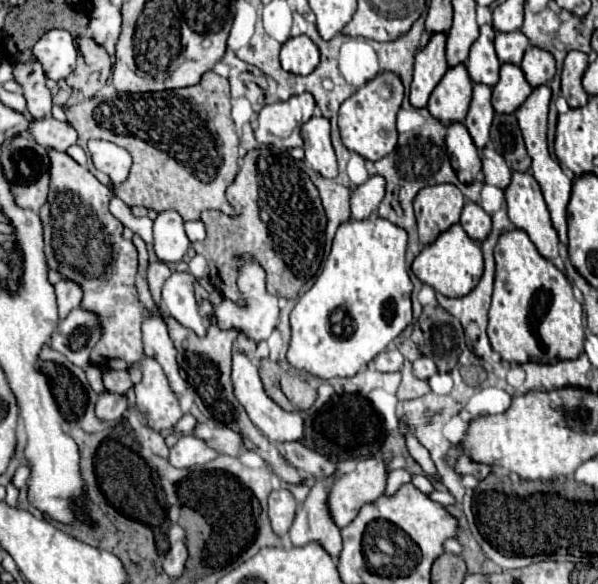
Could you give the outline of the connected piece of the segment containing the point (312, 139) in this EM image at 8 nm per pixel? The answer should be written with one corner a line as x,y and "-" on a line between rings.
312,116
302,126
302,138
308,164
322,176
336,178
338,164
331,143
330,120
326,120
324,116

